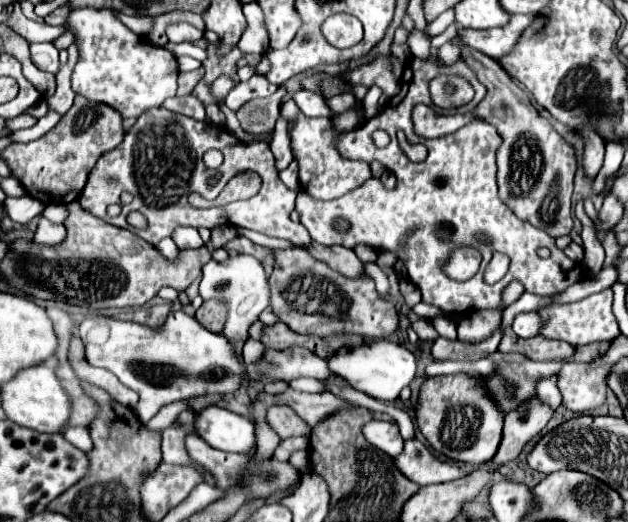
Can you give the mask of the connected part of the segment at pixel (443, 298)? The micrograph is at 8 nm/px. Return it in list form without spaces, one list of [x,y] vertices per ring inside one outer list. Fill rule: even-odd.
[[[431,47],[429,59],[411,57],[409,65],[403,71],[401,77],[401,91],[397,97],[393,97],[381,113],[377,113],[373,119],[365,121],[359,129],[349,133],[339,133],[335,137],[335,147],[339,155],[345,159],[357,159],[365,163],[379,161],[387,171],[391,171],[397,177],[397,187],[386,189],[380,178],[371,178],[363,185],[344,195],[343,197],[321,201],[309,197],[305,191],[297,193],[297,207],[301,225],[309,231],[311,239],[321,245],[343,245],[343,247],[355,247],[355,245],[369,245],[377,251],[391,251],[401,259],[407,267],[409,279],[421,289],[423,301],[429,305],[435,305],[443,309],[449,315],[463,315],[477,309],[501,309],[503,307],[503,289],[511,281],[519,281],[525,291],[541,295],[541,297],[555,297],[563,293],[567,287],[579,283],[585,279],[585,273],[581,265],[577,265],[555,245],[555,239],[537,227],[529,225],[527,221],[517,219],[509,209],[501,203],[497,195],[497,163],[495,153],[501,145],[501,137],[497,129],[485,121],[471,121],[469,125],[461,127],[457,133],[447,135],[443,139],[415,139],[413,123],[411,123],[411,109],[413,103],[425,103],[431,107],[427,83],[437,73],[459,73],[473,83],[475,97],[465,107],[459,107],[459,113],[473,111],[479,101],[483,101],[485,91],[483,83],[475,77],[475,71],[457,59],[453,65],[441,65],[439,63],[439,49]],[[375,129],[383,129],[391,135],[391,143],[385,149],[375,149],[371,141],[371,133]],[[403,129],[411,143],[423,143],[429,149],[429,155],[423,163],[411,163],[407,155],[397,145],[397,131]],[[337,219],[345,219],[349,223],[347,231],[339,231],[335,227]],[[441,223],[449,223],[453,227],[451,241],[437,239],[437,227]],[[475,233],[487,233],[491,237],[491,245],[477,243],[477,249],[483,255],[483,263],[479,265],[479,271],[467,279],[457,281],[447,277],[441,267],[447,263],[447,253],[453,245],[475,245]],[[539,247],[549,247],[555,255],[555,261],[543,261],[537,255]],[[499,251],[509,255],[511,265],[507,275],[495,283],[487,285],[483,279],[485,265],[491,261],[491,255]]]

